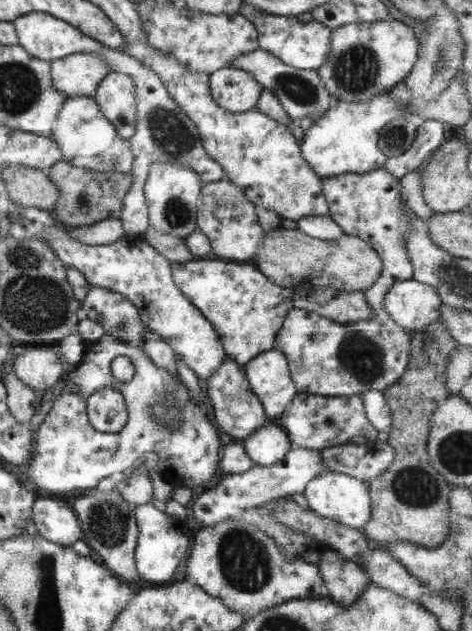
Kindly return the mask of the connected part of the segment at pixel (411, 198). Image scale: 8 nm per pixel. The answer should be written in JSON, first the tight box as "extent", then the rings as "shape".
{"extent":[400,169,434,221],"shape":[[[420,169],[408,172],[401,177],[400,199],[408,210],[412,210],[421,220],[428,221],[434,212],[425,202],[422,192],[422,173]]]}

